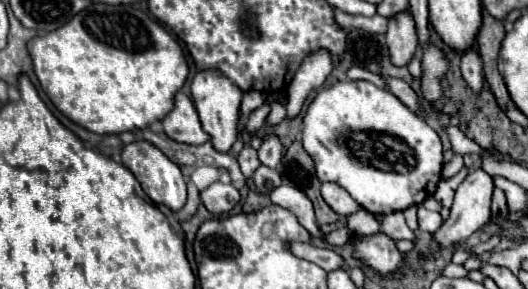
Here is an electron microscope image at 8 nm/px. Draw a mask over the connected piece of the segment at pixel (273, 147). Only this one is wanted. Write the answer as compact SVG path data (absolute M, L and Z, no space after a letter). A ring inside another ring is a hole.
M268 136L264 140L264 144L260 146L260 150L258 150L258 158L260 158L260 162L264 166L278 168L280 160L282 160L282 144L280 144L280 140L276 136Z

